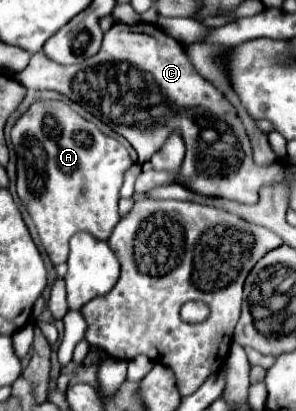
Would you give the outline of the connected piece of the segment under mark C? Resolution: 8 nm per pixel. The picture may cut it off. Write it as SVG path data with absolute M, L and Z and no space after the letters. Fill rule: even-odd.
M114 24L104 34L100 52L74 66L62 66L42 52L32 54L28 68L16 80L26 88L56 90L72 102L86 106L86 110L134 146L138 160L150 160L170 132L180 132L186 142L180 178L190 190L208 190L212 196L236 202L258 202L258 190L280 178L278 166L258 166L252 160L252 146L236 108L212 82L198 74L184 46L154 24ZM208 126L218 126L214 142L202 138L202 128ZM204 168L234 170L226 176L206 176Z

